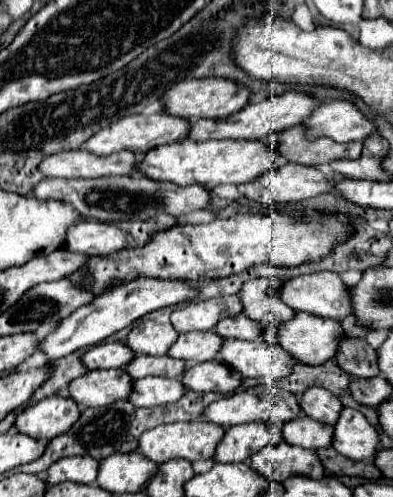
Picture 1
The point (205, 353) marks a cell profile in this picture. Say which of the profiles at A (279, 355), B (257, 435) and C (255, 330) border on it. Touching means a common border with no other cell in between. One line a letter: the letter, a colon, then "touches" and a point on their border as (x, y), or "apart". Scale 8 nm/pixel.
A: touches (219, 348)
B: apart
C: touches (218, 334)

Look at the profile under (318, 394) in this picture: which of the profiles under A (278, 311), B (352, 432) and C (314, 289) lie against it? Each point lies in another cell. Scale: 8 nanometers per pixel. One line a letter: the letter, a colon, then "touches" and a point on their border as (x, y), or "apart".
A: apart
B: touches (338, 416)
C: apart

